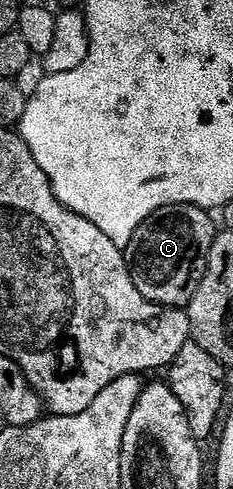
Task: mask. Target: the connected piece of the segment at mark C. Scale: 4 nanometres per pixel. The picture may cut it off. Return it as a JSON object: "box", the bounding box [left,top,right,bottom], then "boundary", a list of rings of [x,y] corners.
{"box":[128,205,216,309],"boundary":[[[179,205],[151,220],[139,232],[129,250],[128,264],[132,283],[136,283],[136,291],[140,291],[144,299],[165,309],[186,309],[189,306],[212,255],[216,221],[210,217],[213,216],[207,210],[195,205]]]}

